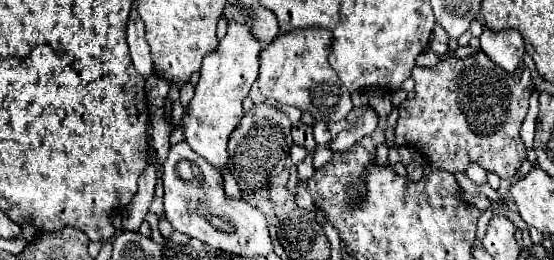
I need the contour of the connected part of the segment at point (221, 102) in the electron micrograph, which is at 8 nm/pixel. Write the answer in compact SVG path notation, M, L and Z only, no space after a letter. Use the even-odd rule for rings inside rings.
M238 21L228 23L228 31L224 39L220 39L218 47L204 57L194 99L186 107L186 113L180 123L186 143L198 155L202 155L210 165L214 165L214 169L220 173L226 171L226 165L230 159L228 139L232 131L238 127L240 119L244 117L242 99L248 95L252 83L258 77L258 53L260 51L262 51L262 43L254 39L250 27Z

